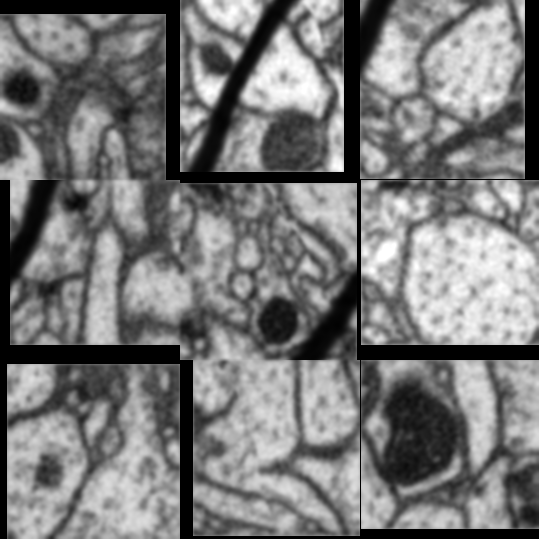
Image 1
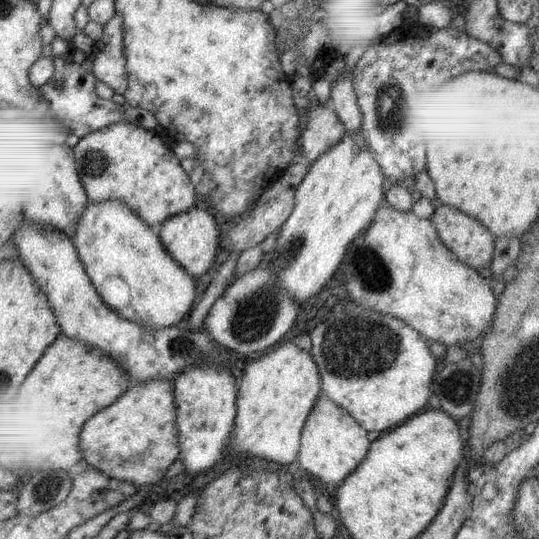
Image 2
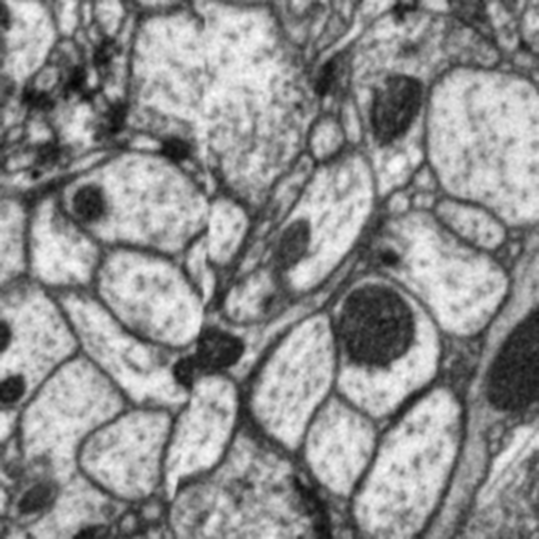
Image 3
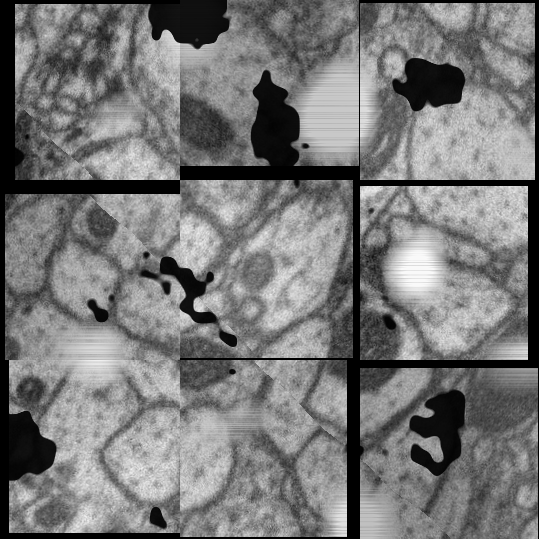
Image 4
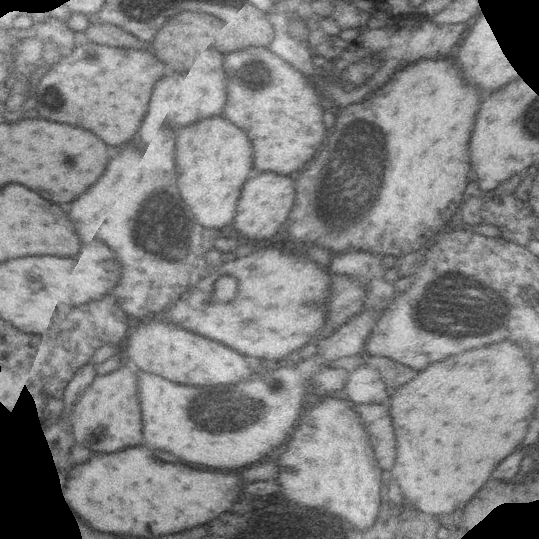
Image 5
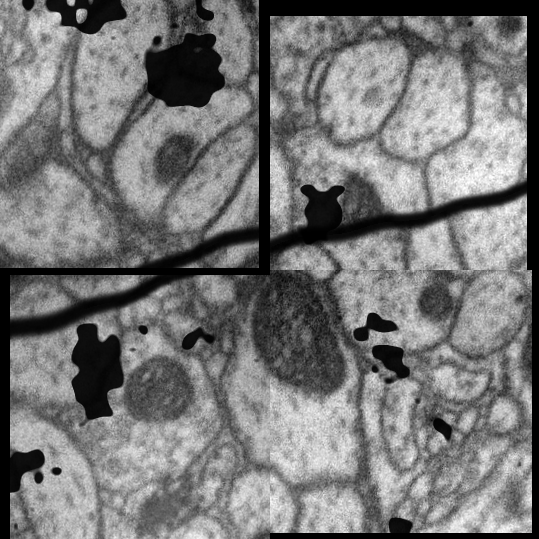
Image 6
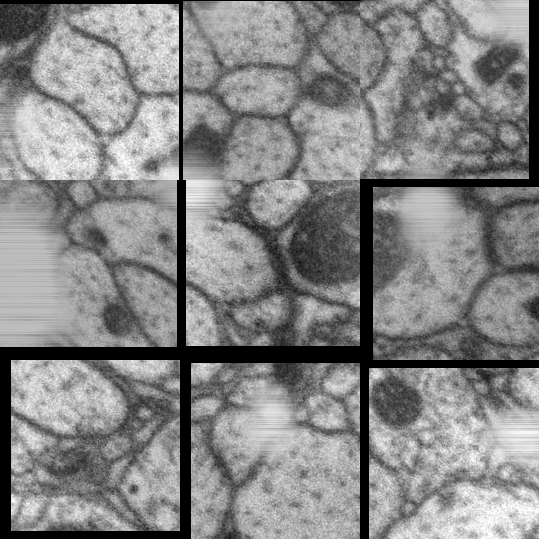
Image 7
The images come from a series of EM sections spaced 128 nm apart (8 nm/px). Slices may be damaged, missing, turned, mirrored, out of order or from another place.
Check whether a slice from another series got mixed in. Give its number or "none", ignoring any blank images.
none

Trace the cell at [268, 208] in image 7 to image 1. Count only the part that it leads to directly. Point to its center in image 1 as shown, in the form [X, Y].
[315, 1]

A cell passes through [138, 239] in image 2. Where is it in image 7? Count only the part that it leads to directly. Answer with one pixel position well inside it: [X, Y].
[260, 150]

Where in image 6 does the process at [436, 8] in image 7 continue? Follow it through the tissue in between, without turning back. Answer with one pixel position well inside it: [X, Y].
[503, 414]

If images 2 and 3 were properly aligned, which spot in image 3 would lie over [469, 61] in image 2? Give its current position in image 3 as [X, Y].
[461, 47]

